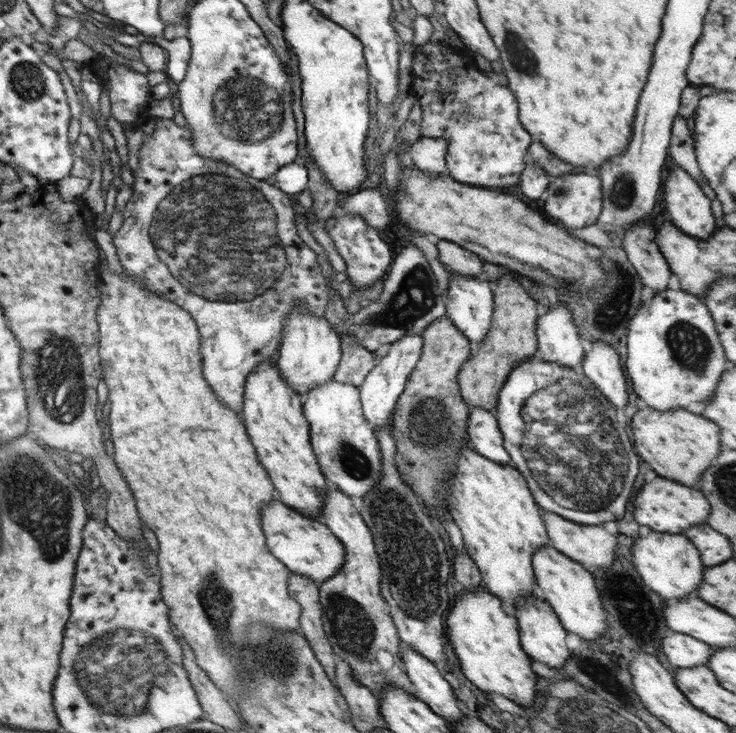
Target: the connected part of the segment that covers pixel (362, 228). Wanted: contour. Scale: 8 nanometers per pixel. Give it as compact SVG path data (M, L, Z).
M346 214L329 218L325 222L325 230L346 263L346 272L354 289L364 290L370 288L379 279L384 279L393 261L392 252L386 242L380 239L379 232L370 226L363 216Z

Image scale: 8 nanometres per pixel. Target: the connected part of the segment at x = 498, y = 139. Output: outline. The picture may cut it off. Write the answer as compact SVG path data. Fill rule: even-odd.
M425 43L413 52L413 81L411 92L421 104L423 137L446 140L446 166L449 175L458 182L480 187L507 187L518 184L525 169L527 150L532 142L531 135L522 126L519 108L514 93L508 88L504 72L481 71L471 59L465 47L453 47L441 43Z

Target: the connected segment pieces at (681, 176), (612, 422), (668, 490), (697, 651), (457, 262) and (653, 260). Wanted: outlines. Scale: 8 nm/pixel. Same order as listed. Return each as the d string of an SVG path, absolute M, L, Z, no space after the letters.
M672 166L669 170L666 181L663 182L664 192L662 192L662 200L666 204L666 208L670 213L671 222L676 225L683 233L691 235L697 239L707 239L718 229L710 208L710 198L704 196L704 192L700 190L700 186L682 170L679 166Z
M537 354L520 362L510 372L499 394L494 415L503 434L504 448L513 467L526 480L538 506L579 525L599 525L621 519L632 496L640 462L628 440L623 416L602 396L596 385L570 368L556 362L544 362Z
M654 478L646 482L634 498L634 518L640 525L649 526L652 531L670 534L684 534L694 525L702 524L709 516L710 503L696 487L682 486L668 478Z
M674 632L664 636L661 647L667 659L675 666L683 669L706 665L713 647L693 636Z
M447 240L435 241L439 260L451 274L458 273L469 277L480 276L483 261L475 252L470 252L455 242Z
M647 219L630 225L621 237L621 247L626 251L629 261L638 271L643 286L649 286L654 290L654 293L660 293L668 288L668 282L672 272L667 260L660 252L659 246L656 244L656 231L652 230L652 228L651 222Z

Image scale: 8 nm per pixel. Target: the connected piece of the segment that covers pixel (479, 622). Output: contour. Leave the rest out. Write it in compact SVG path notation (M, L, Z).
M486 587L457 596L446 617L446 640L460 661L464 676L486 693L497 692L519 706L532 706L536 696L536 674L520 642L518 620L500 607L501 600Z

